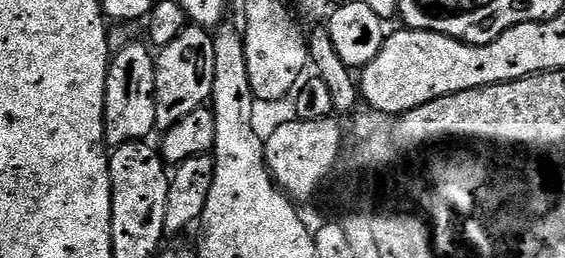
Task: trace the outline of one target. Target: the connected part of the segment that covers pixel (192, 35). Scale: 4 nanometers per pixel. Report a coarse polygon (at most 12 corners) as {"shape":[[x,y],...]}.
{"shape":[[187,26],[156,56],[165,130],[213,97],[214,36]]}

